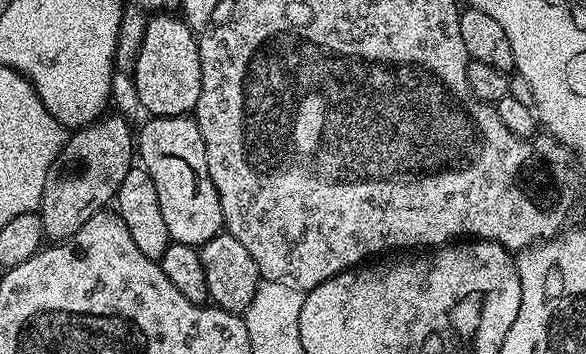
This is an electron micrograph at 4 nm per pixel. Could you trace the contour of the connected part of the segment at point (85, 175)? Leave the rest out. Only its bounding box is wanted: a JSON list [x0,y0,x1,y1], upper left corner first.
[37,115,136,243]

